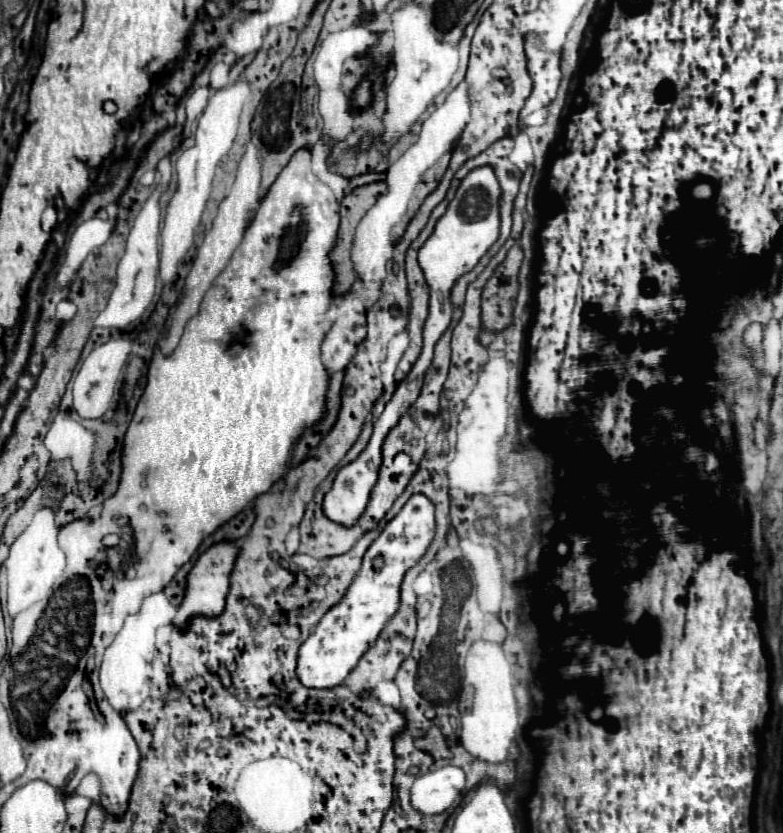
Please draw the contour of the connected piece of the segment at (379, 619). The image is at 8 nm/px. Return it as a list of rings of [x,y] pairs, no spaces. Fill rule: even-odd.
[[[412,496],[408,504],[392,518],[382,534],[364,554],[364,562],[346,596],[330,608],[316,630],[298,650],[296,676],[306,688],[334,688],[344,682],[362,654],[372,646],[384,624],[396,614],[400,602],[400,584],[406,574],[428,550],[434,540],[434,508],[426,496]]]

